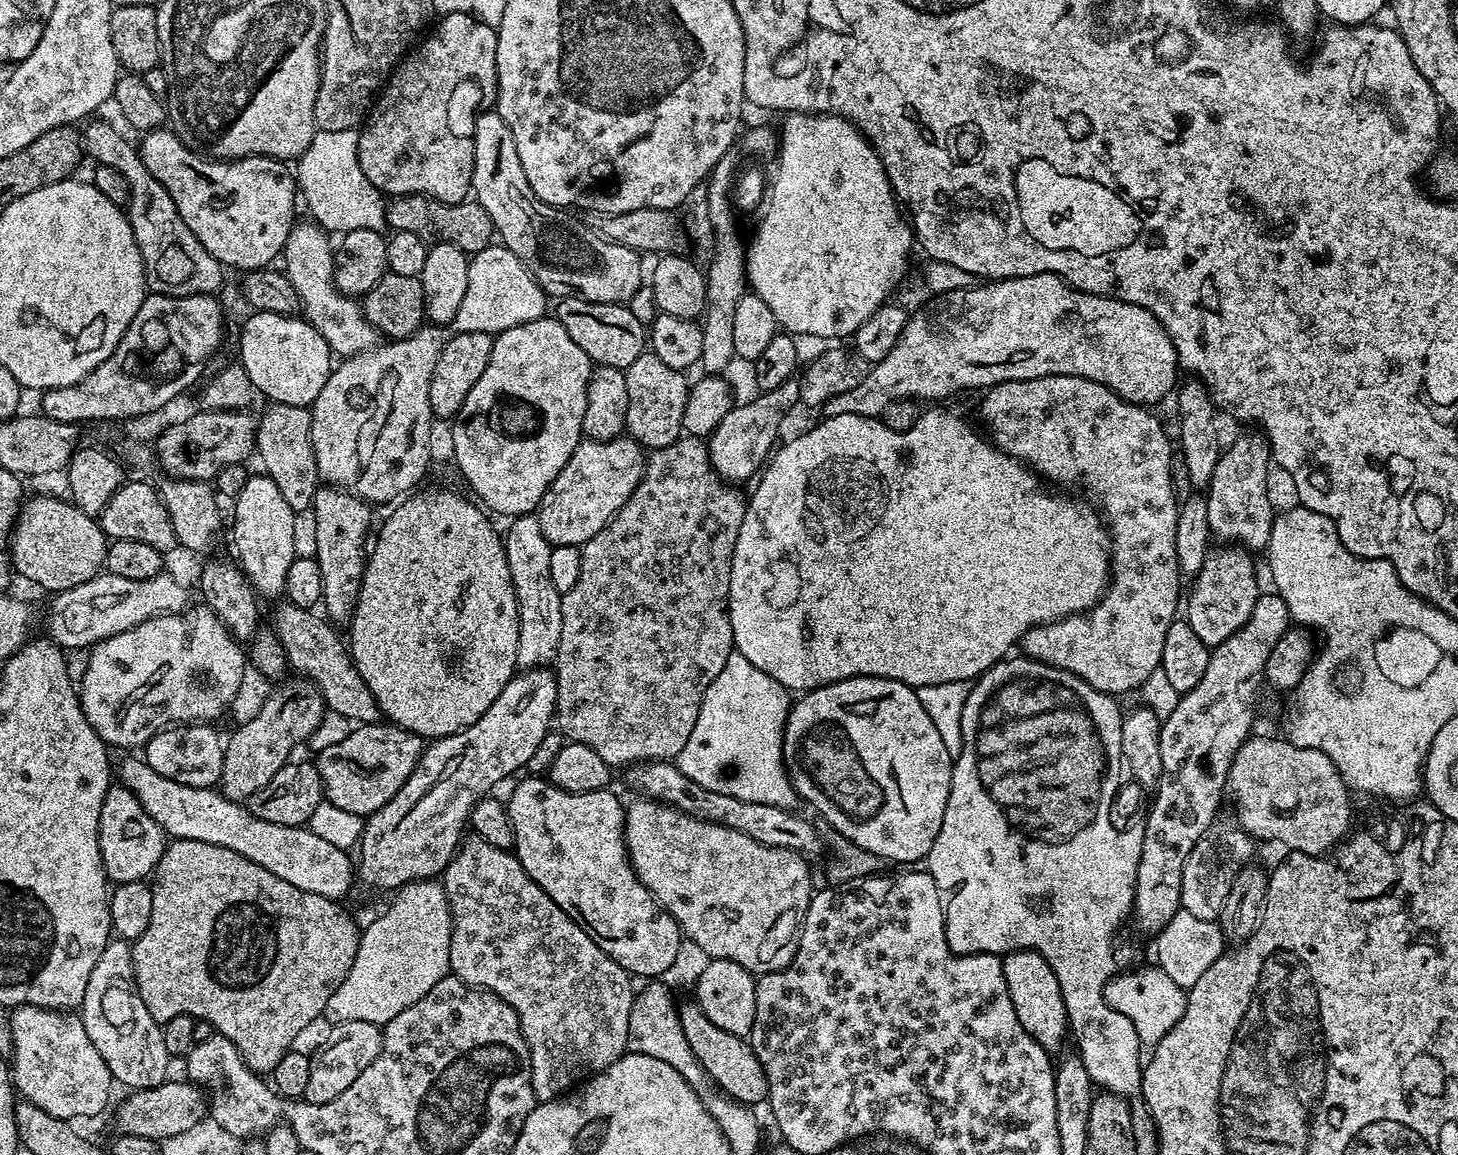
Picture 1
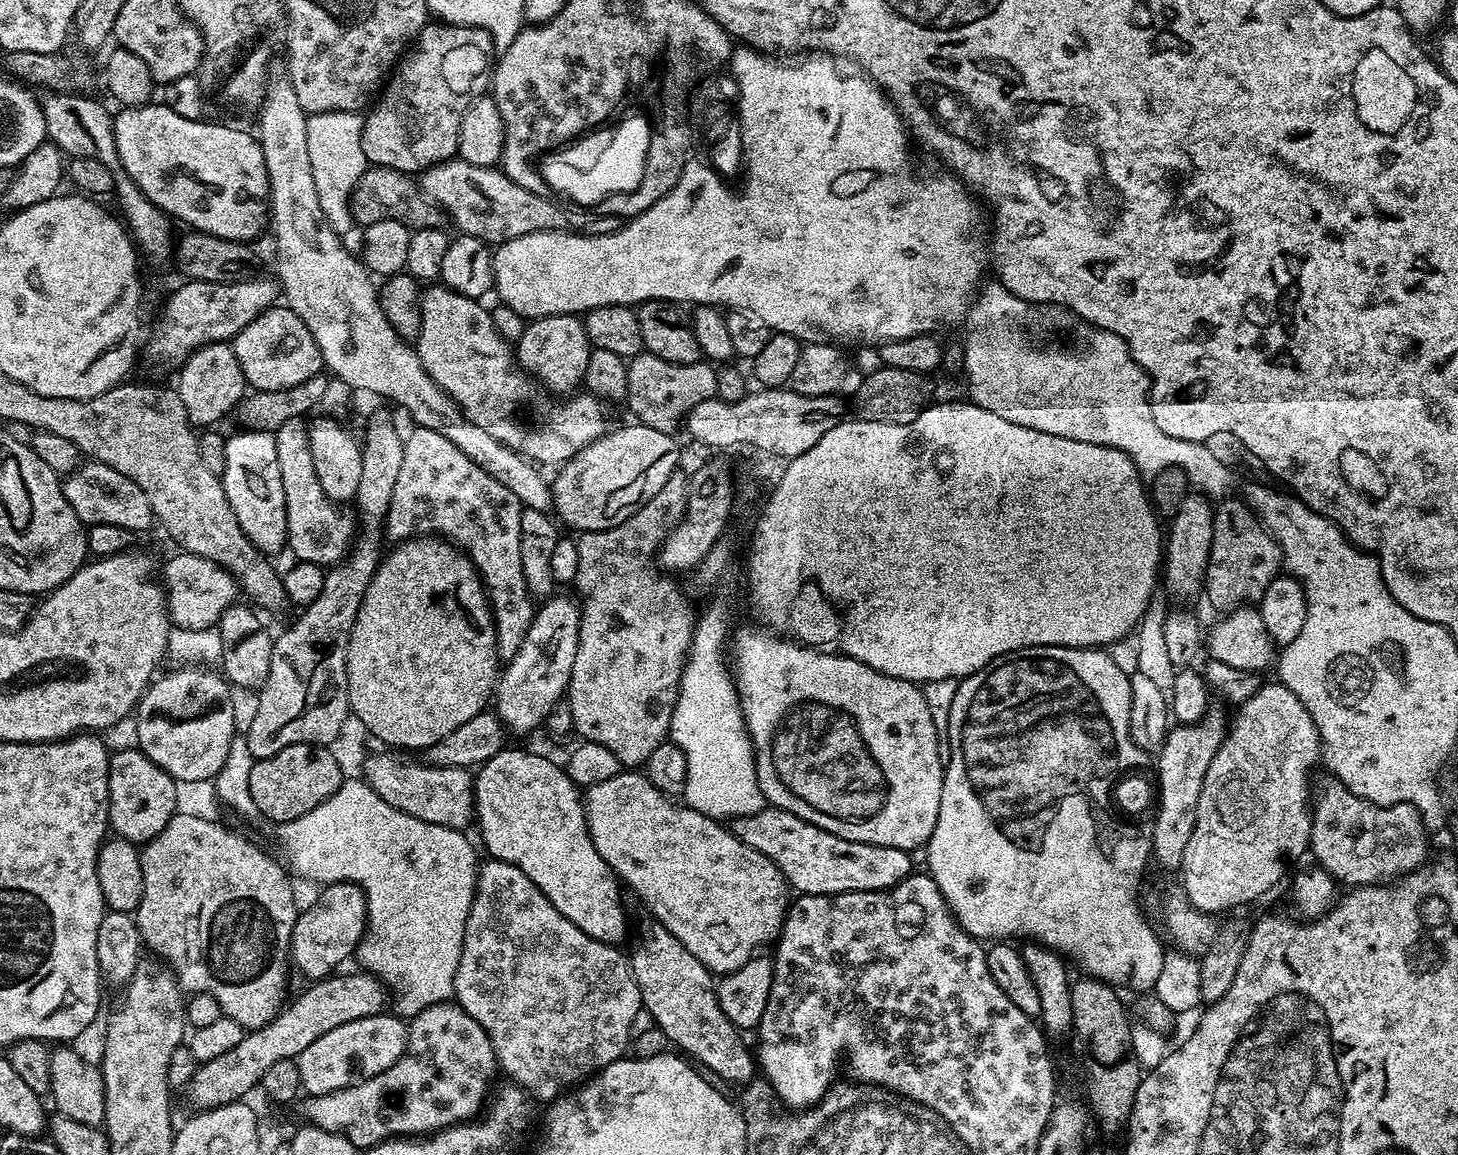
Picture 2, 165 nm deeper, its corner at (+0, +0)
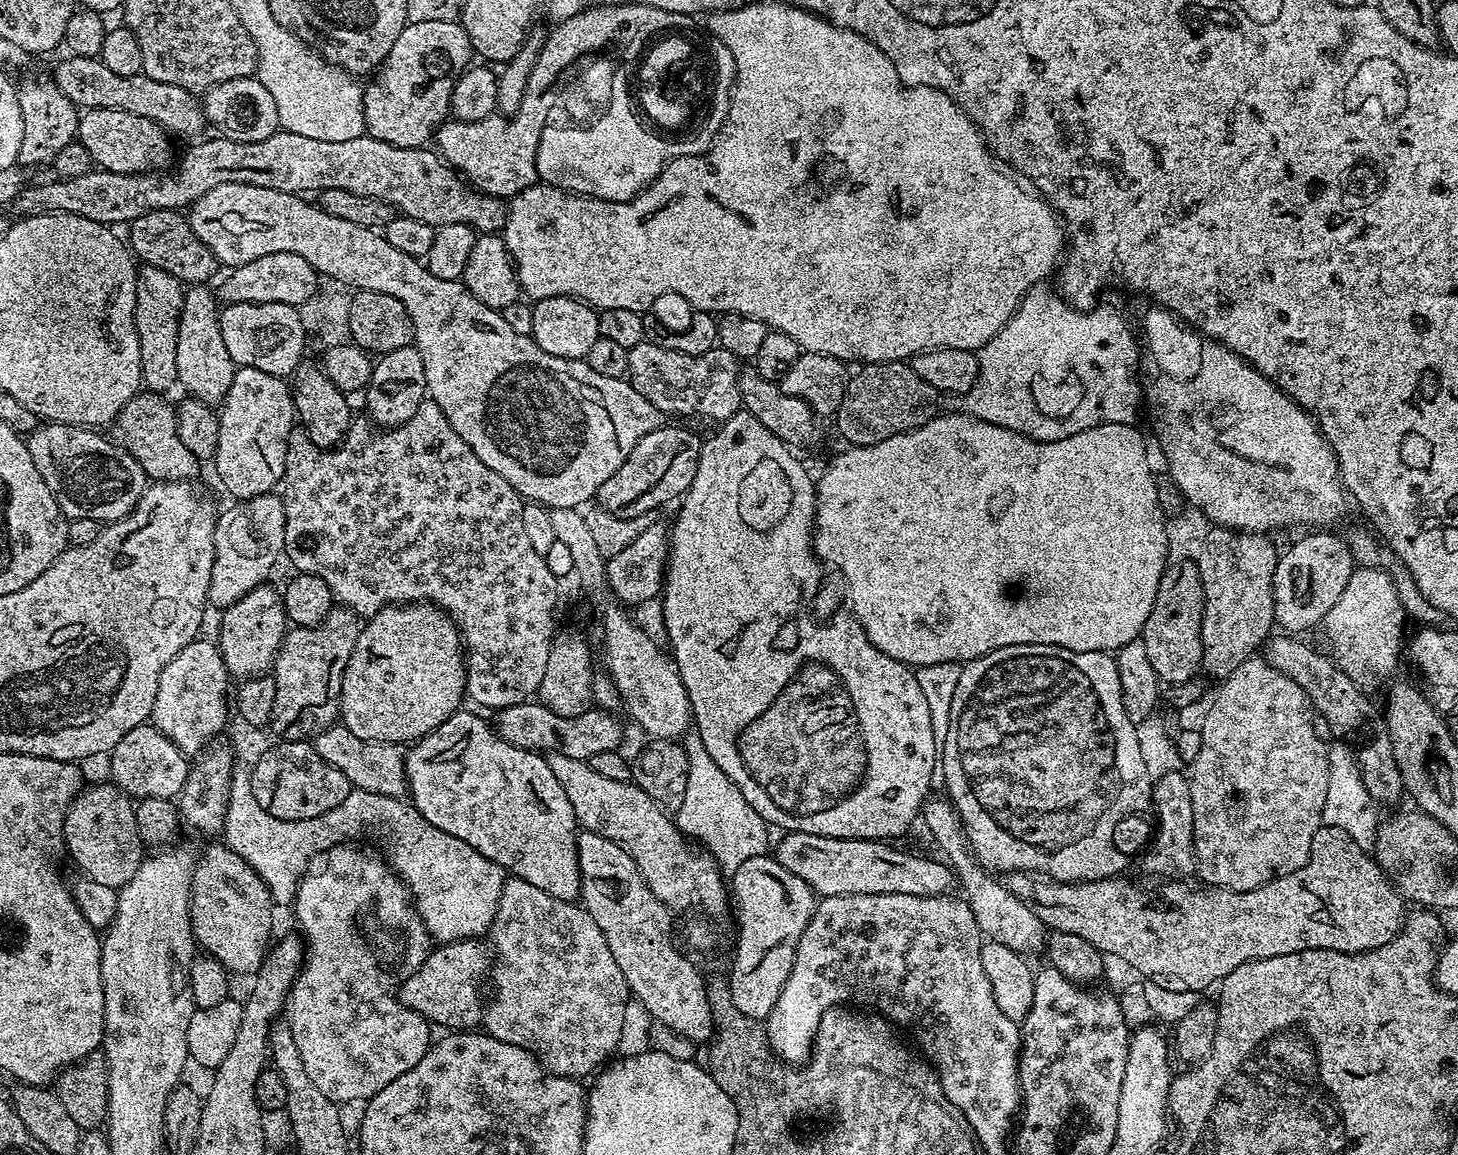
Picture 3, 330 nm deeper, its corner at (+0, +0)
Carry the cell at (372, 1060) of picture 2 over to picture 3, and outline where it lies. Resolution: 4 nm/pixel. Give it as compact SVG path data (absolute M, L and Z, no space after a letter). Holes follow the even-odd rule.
M345 842L336 844L332 848L325 848L320 855L309 862L307 870L304 871L304 877L296 885L294 909L296 908L296 920L300 923L299 935L306 945L306 959L304 967L296 975L292 994L286 1005L286 1022L292 1027L294 1042L298 1042L298 1054L302 1058L302 1066L306 1066L306 1074L310 1074L310 1079L318 1086L318 1090L322 1090L322 1094L326 1094L326 1098L330 1098L335 1104L341 1106L347 1106L351 1100L366 1102L371 1096L378 1094L382 1086L390 1086L394 1078L402 1078L402 1074L406 1074L410 1066L418 1066L418 1062L422 1062L422 1058L434 1040L429 1021L407 1008L396 997L401 981L410 974L414 974L414 970L418 970L422 962L426 962L428 953L434 947L432 936L418 914L412 893L408 891L408 885L393 872L387 859L379 851L371 852L368 848L355 848L356 846L355 843Z

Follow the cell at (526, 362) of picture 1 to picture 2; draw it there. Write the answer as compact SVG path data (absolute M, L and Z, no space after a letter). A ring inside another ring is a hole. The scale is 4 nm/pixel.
M576 314L533 319L525 323L522 338L514 344L514 356L519 367L556 394L572 394L581 387L591 353L583 319Z

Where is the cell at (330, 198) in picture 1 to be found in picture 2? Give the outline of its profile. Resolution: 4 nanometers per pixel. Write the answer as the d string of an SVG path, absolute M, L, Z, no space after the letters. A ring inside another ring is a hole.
M317 112L308 116L306 126L307 149L310 150L310 163L315 189L322 212L335 232L347 234L354 228L350 214L350 194L370 167L366 154L362 154L362 130L364 116L360 112Z

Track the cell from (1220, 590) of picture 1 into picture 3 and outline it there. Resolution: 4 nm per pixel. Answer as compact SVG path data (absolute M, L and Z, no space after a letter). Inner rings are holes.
M1276 634L1267 641L1262 656L1270 666L1274 666L1274 670L1278 670L1278 674L1286 674L1290 682L1298 682L1298 686L1302 686L1319 719L1324 719L1332 727L1336 738L1343 738L1354 746L1356 760L1360 764L1360 777L1377 805L1392 804L1399 796L1405 795L1402 774L1398 770L1398 762L1394 762L1394 746L1383 711L1368 701L1367 694L1360 689L1361 685L1350 679L1331 655L1324 653L1323 656L1318 649L1311 648L1304 638Z

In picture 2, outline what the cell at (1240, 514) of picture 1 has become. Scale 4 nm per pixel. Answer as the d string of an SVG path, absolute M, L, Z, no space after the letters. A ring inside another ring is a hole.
M1243 502L1228 503L1221 503L1212 517L1214 538L1210 546L1208 575L1202 589L1203 595L1208 595L1209 602L1220 614L1227 614L1233 608L1255 605L1282 568L1280 546L1260 523L1256 513Z

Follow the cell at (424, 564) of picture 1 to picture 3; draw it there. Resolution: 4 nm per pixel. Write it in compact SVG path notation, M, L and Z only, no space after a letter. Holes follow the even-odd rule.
M417 602L414 604L398 604L382 609L378 614L367 617L366 623L358 634L358 642L354 642L354 654L350 654L350 662L346 662L346 670L342 674L342 690L340 691L340 715L339 719L358 738L366 738L370 742L390 742L401 746L411 745L420 740L430 730L442 726L450 714L461 711L466 700L466 649L462 643L462 637L455 620L442 608L436 607L431 602Z

